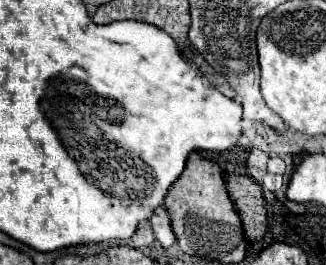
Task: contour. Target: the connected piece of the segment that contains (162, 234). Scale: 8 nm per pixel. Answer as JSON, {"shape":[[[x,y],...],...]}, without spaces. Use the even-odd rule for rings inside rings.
{"shape":[[[158,207],[154,211],[154,217],[150,219],[152,223],[152,231],[154,231],[154,237],[160,241],[160,245],[164,249],[168,249],[170,245],[174,245],[176,237],[174,237],[174,231],[170,227],[170,217],[168,217],[168,211],[164,207]]]}

